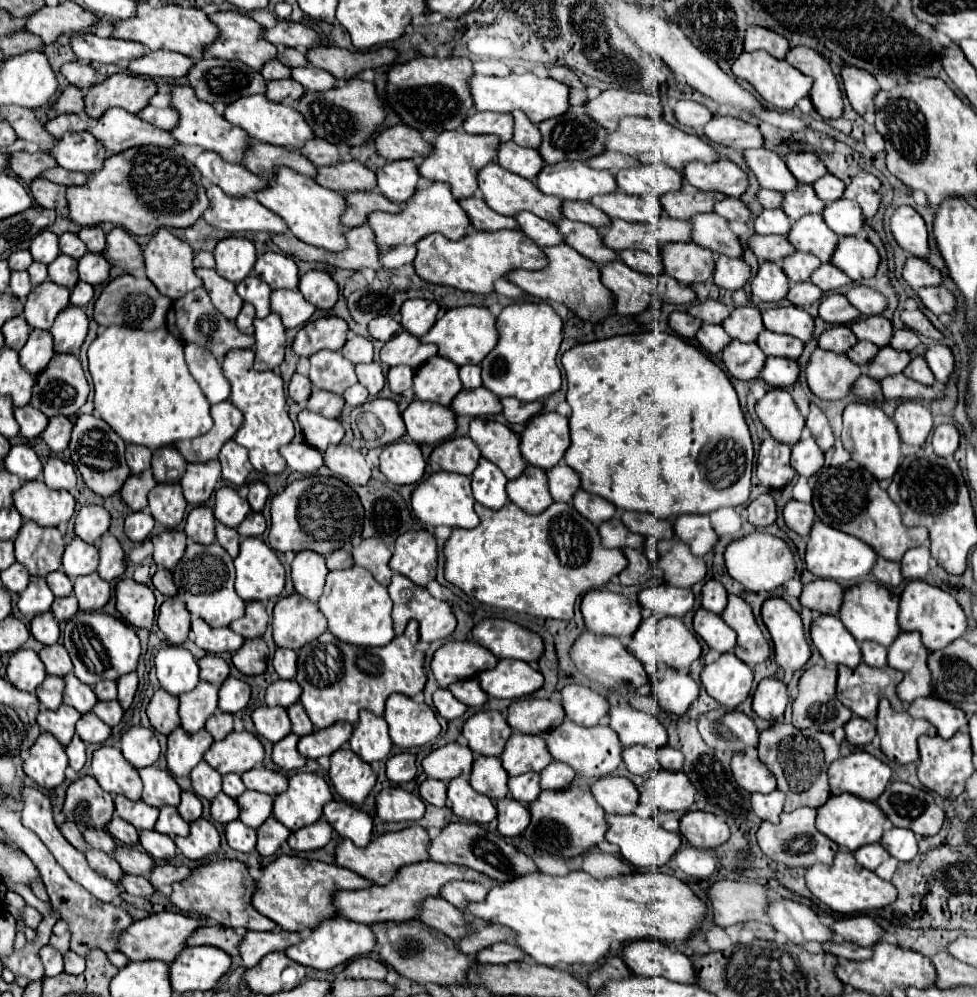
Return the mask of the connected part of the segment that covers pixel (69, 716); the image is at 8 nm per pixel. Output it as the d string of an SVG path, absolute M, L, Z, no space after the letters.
M62 705L56 711L50 711L46 707L40 707L38 713L38 725L42 731L52 733L62 745L68 745L74 737L74 725L80 719L80 713L74 711L70 705Z

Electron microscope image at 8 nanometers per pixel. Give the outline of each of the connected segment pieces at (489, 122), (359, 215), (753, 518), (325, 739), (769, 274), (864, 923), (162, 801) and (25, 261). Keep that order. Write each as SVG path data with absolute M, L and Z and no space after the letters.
M472 113L462 127L472 135L494 133L506 143L514 135L514 117L508 113Z
M368 191L368 193L348 193L346 197L346 213L342 215L342 225L348 229L360 227L368 221L368 215L372 211L386 211L386 213L398 213L400 205L388 201L384 195Z
M768 493L754 499L746 507L746 511L748 511L748 523L752 523L758 529L768 527L768 525L772 525L776 521L776 503Z
M338 721L326 729L320 729L310 735L300 737L298 751L306 759L318 759L322 755L332 755L350 739L350 735L352 735L352 725Z
M770 261L762 263L758 275L752 279L752 295L754 295L756 299L764 301L764 303L778 303L778 301L786 299L786 291L790 291L790 281L786 279L784 271L782 271L776 263L770 263Z
M856 915L848 919L840 919L832 925L832 931L840 935L844 941L852 941L860 947L872 947L884 935L884 929L868 915Z
M150 765L140 769L140 777L144 781L144 793L142 793L144 803L152 807L162 807L162 805L176 807L180 803L182 789L174 781L172 773L160 769L158 765Z
M14 251L10 257L8 257L8 267L12 271L22 271L22 269L28 269L30 263L32 263L32 255L30 251Z

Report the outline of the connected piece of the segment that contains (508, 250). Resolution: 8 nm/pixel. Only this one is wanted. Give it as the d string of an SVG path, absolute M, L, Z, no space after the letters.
M472 231L460 241L450 241L440 233L432 233L430 237L418 241L416 247L418 255L414 259L414 267L420 279L482 295L492 293L494 281L514 269L542 269L548 263L544 251L522 231Z

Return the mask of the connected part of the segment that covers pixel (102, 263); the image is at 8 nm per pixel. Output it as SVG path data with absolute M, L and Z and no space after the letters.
M86 253L82 259L78 259L80 279L90 285L106 283L108 271L110 271L110 263L104 259L102 253Z

